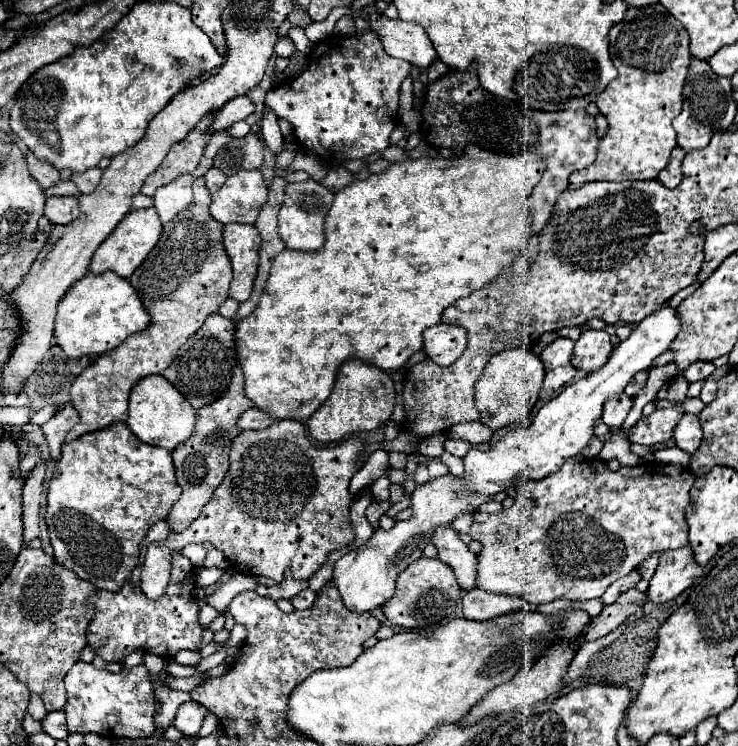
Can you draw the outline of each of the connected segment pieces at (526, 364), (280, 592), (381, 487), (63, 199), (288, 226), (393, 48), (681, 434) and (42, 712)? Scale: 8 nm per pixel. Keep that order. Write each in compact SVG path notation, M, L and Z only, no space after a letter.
M512 348L492 356L480 380L476 382L476 406L480 412L480 422L490 426L492 430L498 430L528 416L538 402L542 380L544 380L544 366L538 354L526 348Z
M290 570L285 572L286 582L268 588L268 596L274 601L290 599L301 590L306 589L306 581L297 581L292 578Z
M390 468L370 486L370 490L372 490L372 496L374 496L374 500L388 500L388 488L390 488Z
M50 196L46 198L44 216L50 224L68 224L78 216L78 198L72 196Z
M316 180L288 184L286 200L278 216L278 232L290 250L318 250L324 246L324 218L330 210L334 194Z
M382 14L378 20L370 22L370 26L378 34L378 38L382 38L386 54L394 58L408 60L418 68L428 68L430 62L436 58L428 34L416 22L390 20Z
M684 414L684 418L680 418L680 422L676 424L676 430L672 432L672 440L680 450L692 454L702 442L702 426L698 422L698 416Z
M31 694L27 712L34 718L34 720L42 720L46 716L46 708L44 708L44 702L37 694Z

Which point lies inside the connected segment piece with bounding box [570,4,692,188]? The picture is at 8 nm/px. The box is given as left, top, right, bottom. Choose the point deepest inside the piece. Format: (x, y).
(649, 48)

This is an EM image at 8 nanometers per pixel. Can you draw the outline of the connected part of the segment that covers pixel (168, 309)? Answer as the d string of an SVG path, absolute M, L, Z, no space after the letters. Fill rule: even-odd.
M196 178L192 204L186 206L174 222L164 226L164 232L146 262L130 276L130 284L140 292L144 308L152 316L152 324L144 332L132 334L110 354L98 356L96 362L74 380L70 402L80 412L80 422L70 430L68 442L116 422L126 422L132 386L138 380L168 368L176 358L176 350L180 350L190 334L196 334L204 320L218 312L228 298L232 268L222 244L222 224L216 222L208 210L210 198L204 178Z

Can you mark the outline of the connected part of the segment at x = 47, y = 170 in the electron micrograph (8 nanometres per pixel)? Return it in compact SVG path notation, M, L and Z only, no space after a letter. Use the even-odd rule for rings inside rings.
M32 152L26 154L26 160L28 160L28 170L30 174L38 180L38 184L46 190L50 186L54 186L58 180L60 180L60 172L50 164L50 162L44 162L44 160L38 160Z

